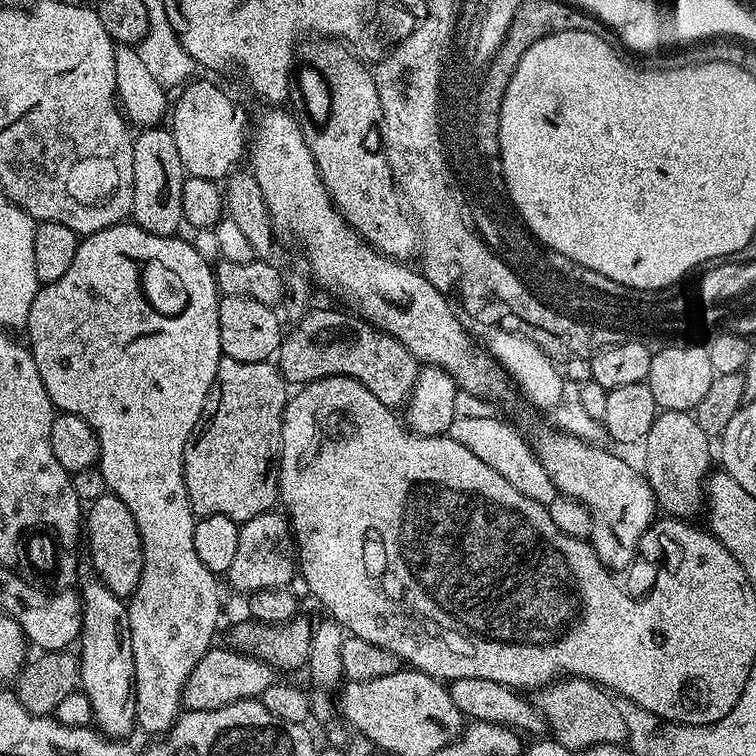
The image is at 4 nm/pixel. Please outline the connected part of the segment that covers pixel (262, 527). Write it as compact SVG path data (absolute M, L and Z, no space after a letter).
M275 511L264 512L240 524L238 547L226 580L234 590L243 594L287 587L292 576L295 577L297 566L295 540L287 519Z

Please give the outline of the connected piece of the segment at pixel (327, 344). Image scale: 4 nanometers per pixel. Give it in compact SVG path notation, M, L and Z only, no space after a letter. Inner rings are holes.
M312 310L305 311L295 321L296 329L289 331L280 344L278 367L289 385L312 384L327 376L349 376L362 382L387 408L396 410L408 403L422 368L402 342L347 311Z

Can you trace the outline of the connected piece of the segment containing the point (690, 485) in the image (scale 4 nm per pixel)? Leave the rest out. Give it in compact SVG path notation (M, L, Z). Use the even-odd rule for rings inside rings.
M665 412L657 415L654 426L650 426L650 434L644 439L646 442L646 462L643 475L646 477L652 493L656 497L656 503L664 508L669 517L692 518L696 511L703 509L706 504L706 481L710 475L710 469L714 464L714 448L710 443L710 437L703 432L702 427L696 421L692 412Z

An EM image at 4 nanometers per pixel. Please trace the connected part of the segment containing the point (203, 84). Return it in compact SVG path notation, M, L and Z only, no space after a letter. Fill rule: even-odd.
M193 79L183 85L180 97L175 97L170 108L170 131L174 138L174 146L178 146L178 158L182 158L182 166L188 176L197 176L217 182L223 181L241 167L240 159L245 159L246 149L250 144L250 120L248 116L219 88L208 80Z

